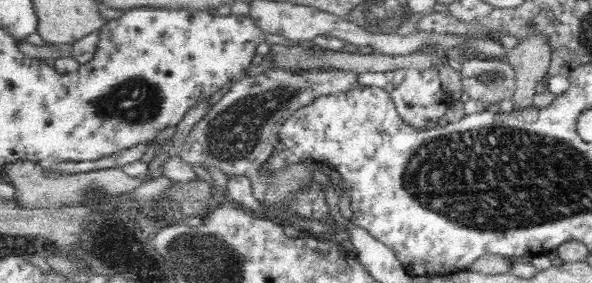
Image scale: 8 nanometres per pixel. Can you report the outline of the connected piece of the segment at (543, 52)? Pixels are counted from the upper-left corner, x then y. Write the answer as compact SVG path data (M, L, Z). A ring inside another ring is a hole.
M540 35L529 36L527 40L518 40L520 45L516 49L506 51L505 61L510 63L510 68L514 71L516 77L516 87L513 91L514 109L521 110L533 105L533 99L536 95L536 87L546 84L549 76L549 67L551 63L551 52L547 46L547 40Z

